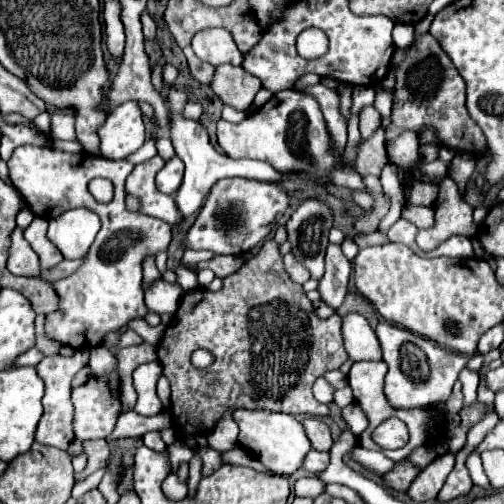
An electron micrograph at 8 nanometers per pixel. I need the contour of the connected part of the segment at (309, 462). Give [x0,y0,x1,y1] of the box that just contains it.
[302,450,328,474]

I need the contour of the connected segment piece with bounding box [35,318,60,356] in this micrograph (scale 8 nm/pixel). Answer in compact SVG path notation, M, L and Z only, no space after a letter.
M37 318L35 322L36 348L38 348L44 356L52 356L52 354L58 352L60 344L54 342L54 340L50 340L50 338L46 338L46 334L44 334L45 322L39 322L39 319L40 318Z

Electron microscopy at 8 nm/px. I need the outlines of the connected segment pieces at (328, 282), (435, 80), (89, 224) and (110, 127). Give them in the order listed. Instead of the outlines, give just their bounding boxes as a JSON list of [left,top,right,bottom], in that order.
[[318,244,352,310],[388,34,486,152],[48,208,100,258],[98,102,144,160]]

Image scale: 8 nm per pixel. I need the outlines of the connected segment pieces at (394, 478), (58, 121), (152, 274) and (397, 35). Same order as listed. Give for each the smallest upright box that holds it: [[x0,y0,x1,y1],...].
[[384,462,420,492],[50,112,76,140],[142,256,160,286],[394,24,414,48]]

